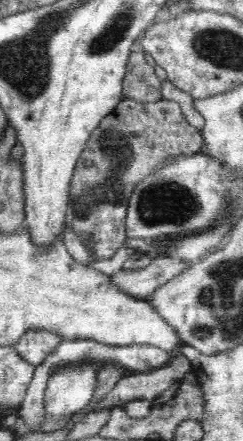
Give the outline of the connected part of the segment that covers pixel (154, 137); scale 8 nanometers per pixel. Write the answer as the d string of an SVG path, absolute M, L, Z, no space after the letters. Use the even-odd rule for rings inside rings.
M124 96L115 110L101 120L83 147L70 184L64 226L69 225L71 229L75 229L99 261L111 259L125 244L128 202L134 188L150 172L163 169L166 162L174 159L175 155L199 153L203 151L203 147L202 132L185 120L178 102L165 98L154 103L139 102Z

